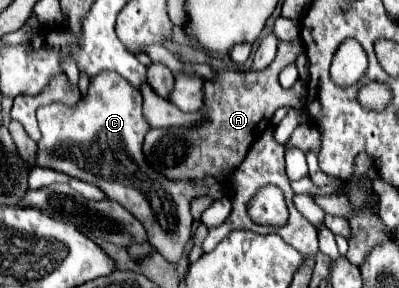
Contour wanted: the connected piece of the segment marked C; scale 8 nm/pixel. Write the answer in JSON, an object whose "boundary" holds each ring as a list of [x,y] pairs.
{"boundary":[[[97,74],[89,80],[87,96],[79,98],[75,106],[53,102],[37,110],[37,120],[43,138],[37,142],[35,166],[63,172],[71,178],[95,184],[109,200],[127,208],[147,230],[149,244],[169,262],[179,262],[191,240],[193,216],[189,202],[195,196],[211,196],[213,201],[225,196],[225,188],[215,184],[209,190],[193,188],[191,182],[173,182],[157,176],[145,164],[141,142],[151,130],[143,116],[143,98],[133,84],[121,74]]]}

